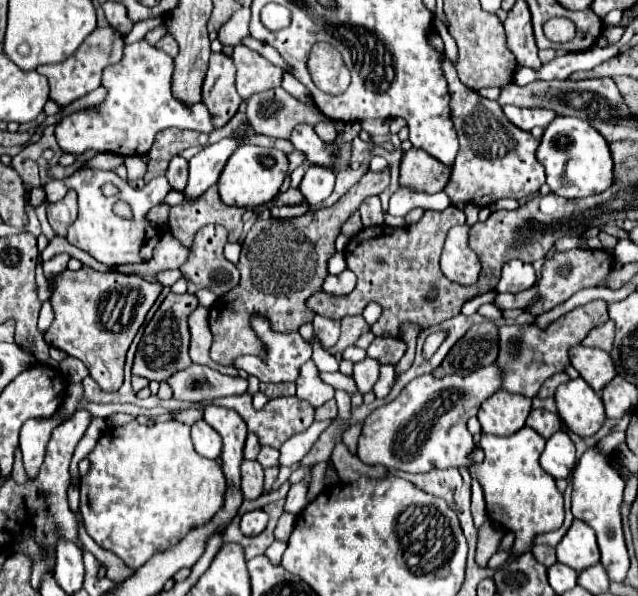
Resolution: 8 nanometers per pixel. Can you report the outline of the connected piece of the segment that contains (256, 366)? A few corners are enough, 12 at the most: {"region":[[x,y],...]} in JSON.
{"region":[[262,316],[252,328],[268,360],[232,362],[260,382],[296,382],[312,346],[298,332],[278,334]]}

